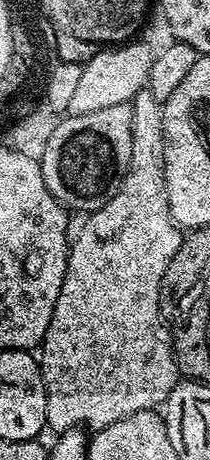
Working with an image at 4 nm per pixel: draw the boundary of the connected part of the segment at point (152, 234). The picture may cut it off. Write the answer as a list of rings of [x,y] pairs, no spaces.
[[[146,91],[138,93],[130,106],[133,151],[129,151],[127,174],[119,190],[100,209],[86,214],[87,222],[70,242],[61,295],[57,295],[57,307],[53,307],[53,319],[49,319],[49,331],[45,331],[37,357],[47,392],[46,428],[55,429],[56,434],[80,427],[87,431],[104,429],[137,411],[158,410],[181,380],[171,331],[159,312],[161,279],[165,279],[165,271],[184,239],[169,211],[163,106]]]

